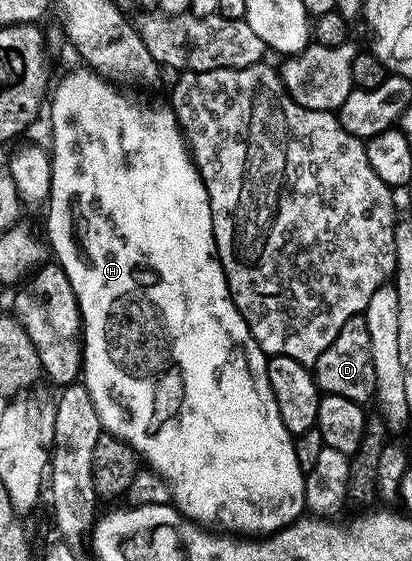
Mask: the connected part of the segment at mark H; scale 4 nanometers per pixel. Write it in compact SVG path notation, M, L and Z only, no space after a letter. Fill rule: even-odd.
M80 66L67 72L58 83L56 80L51 91L51 102L47 107L49 123L53 126L53 164L45 231L49 234L48 250L53 250L52 258L67 273L71 289L75 289L79 301L85 348L85 388L95 401L102 428L116 439L130 443L142 460L169 482L173 494L172 506L186 519L192 519L194 523L209 529L220 529L241 537L268 537L302 518L306 510L305 472L301 470L295 457L294 436L290 435L287 425L283 425L283 417L279 417L279 405L275 405L275 393L271 393L271 381L267 377L269 359L255 341L247 321L239 313L229 292L225 270L217 256L207 189L203 185L199 169L193 163L192 155L189 154L189 145L185 142L181 126L177 124L172 106L148 107L145 103L136 103L105 76L88 66Z

